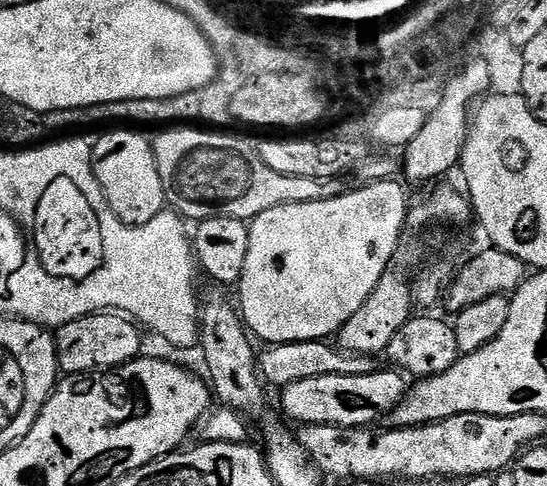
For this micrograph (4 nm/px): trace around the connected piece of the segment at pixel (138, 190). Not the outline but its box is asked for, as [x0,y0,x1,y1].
[92,128,167,226]

